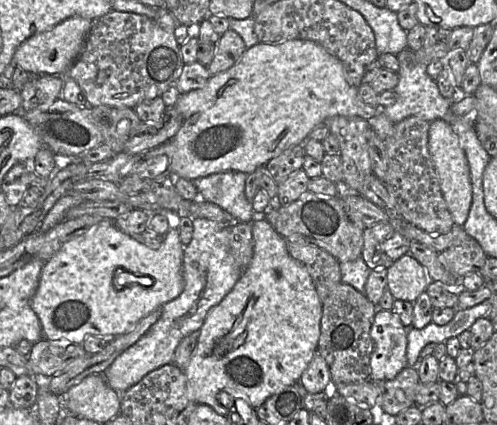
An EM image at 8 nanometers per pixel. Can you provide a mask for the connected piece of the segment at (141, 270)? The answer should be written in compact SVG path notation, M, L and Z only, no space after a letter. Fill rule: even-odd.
M171 218L173 227L164 235L158 249L151 249L121 231L113 220L103 219L85 233L66 242L43 265L31 306L40 319L45 339L67 339L81 344L91 334L122 334L182 293L184 246L179 237L179 218ZM118 268L136 276L150 276L154 283L143 286L128 282L121 286L124 272L119 276L117 284L115 272Z

